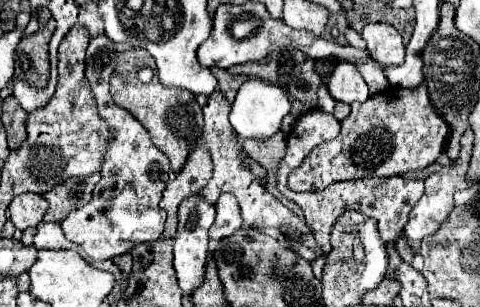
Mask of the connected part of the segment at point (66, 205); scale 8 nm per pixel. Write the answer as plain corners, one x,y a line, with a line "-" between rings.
91,174
85,178
67,178
65,182
57,184
53,190
45,192
49,202
49,210
45,212
45,222
63,222
69,212
79,210
91,200
91,192
99,182
99,174

